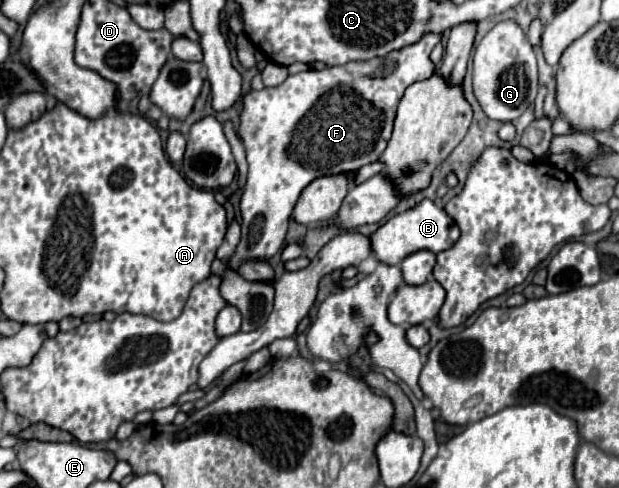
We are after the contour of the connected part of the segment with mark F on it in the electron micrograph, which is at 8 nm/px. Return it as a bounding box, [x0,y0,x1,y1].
[227,33,441,269]

